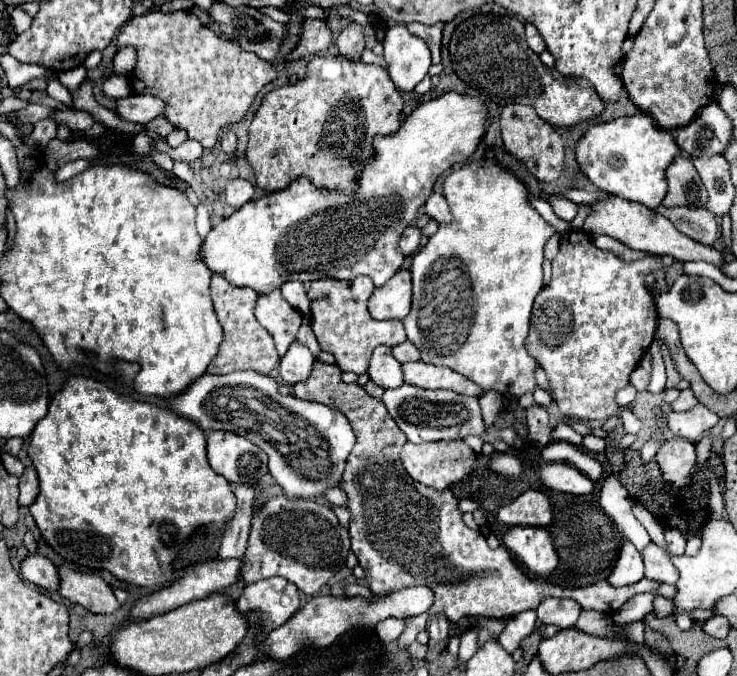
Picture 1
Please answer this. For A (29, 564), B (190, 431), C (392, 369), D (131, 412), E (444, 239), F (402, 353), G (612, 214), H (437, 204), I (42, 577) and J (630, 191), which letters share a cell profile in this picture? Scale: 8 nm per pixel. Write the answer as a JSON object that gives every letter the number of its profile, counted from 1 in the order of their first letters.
{"A":1,"B":2,"C":3,"D":2,"E":4,"F":5,"G":6,"H":7,"I":1,"J":8}

